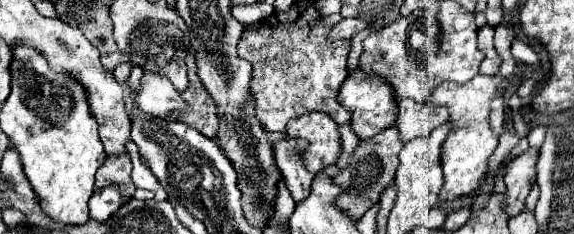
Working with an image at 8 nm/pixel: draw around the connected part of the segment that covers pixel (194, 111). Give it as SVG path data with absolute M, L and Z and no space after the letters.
M190 51L186 57L190 87L182 93L182 97L190 103L190 109L182 113L182 121L206 137L216 137L218 125L220 125L218 105L212 99L212 95L206 91L202 79L198 77L198 67L194 58L195 52Z

